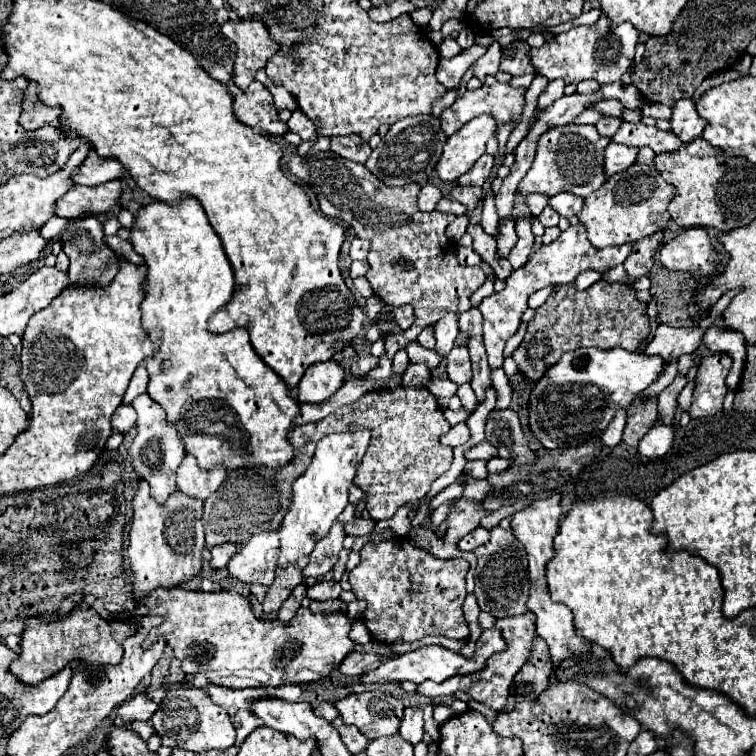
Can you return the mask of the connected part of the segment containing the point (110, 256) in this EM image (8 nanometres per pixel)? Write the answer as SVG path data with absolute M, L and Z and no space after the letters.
M93 215L69 221L67 227L61 231L61 245L67 257L71 259L69 265L69 281L71 285L75 283L101 283L103 287L111 283L119 269L119 255L115 255L103 241L103 229L101 221Z

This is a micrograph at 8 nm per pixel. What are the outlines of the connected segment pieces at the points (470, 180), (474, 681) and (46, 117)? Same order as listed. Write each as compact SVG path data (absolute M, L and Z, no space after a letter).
M485 153L465 175L459 177L459 183L461 183L461 185L475 185L475 187L481 187L481 185L487 181L487 177L489 177L491 167L493 167L493 157Z
M529 611L525 615L519 615L519 617L505 617L505 619L497 619L495 623L497 627L501 627L503 631L503 639L507 643L507 649L503 653L497 653L493 657L487 659L485 667L481 671L475 671L471 675L463 675L463 677L451 677L451 679L445 679L443 683L433 683L433 681L425 681L417 687L417 691L421 695L427 695L427 697L437 697L437 695L453 695L457 691L465 691L471 695L473 701L479 701L495 711L499 711L505 703L507 703L507 697L509 697L509 685L515 677L515 673L523 667L523 663L527 661L529 653L531 653L531 643L535 639L535 615Z
M29 83L23 95L23 111L19 117L19 123L25 131L35 131L47 123L59 121L61 109L59 107L47 107L39 101L35 95L35 83Z

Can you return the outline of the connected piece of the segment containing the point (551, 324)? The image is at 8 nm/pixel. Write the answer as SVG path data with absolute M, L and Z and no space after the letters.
M603 280L597 281L585 291L577 291L573 285L557 285L547 301L535 311L535 317L527 325L523 343L513 353L513 359L525 377L539 381L541 359L547 367L551 367L563 353L579 347L623 347L627 351L639 351L641 341L649 337L649 317L645 303L637 301L636 290L631 289L629 283L608 283Z

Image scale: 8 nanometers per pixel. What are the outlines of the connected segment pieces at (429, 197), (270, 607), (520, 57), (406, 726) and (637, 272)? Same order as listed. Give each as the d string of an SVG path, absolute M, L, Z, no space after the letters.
M425 185L419 191L419 209L421 211L435 211L439 199L441 199L441 191L435 185Z
M289 565L289 567L277 571L275 581L269 587L269 593L263 601L263 611L265 613L277 613L279 607L287 601L287 597L291 595L291 591L299 583L303 583L303 575L301 575L301 569L297 569L295 565Z
M517 41L511 47L515 47L517 53L511 57L503 57L501 71L509 75L525 75L525 73L537 75L537 71L531 67L531 61L529 61L529 45L525 41Z
M407 707L405 709L399 735L403 739L407 739L407 743L411 743L411 745L417 745L419 741L423 741L423 717L421 717L419 707Z
M655 233L655 235L649 235L647 239L643 241L637 241L631 249L631 255L627 257L625 261L625 269L629 273L631 279L637 279L645 273L649 273L649 269L653 267L655 263L655 251L659 249L659 245L663 243L663 237L665 233Z

